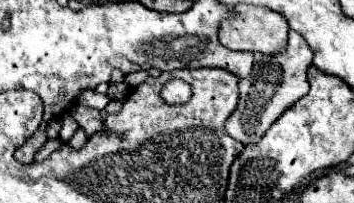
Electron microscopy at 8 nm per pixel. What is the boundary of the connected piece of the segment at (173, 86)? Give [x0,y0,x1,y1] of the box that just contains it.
[161,80,191,104]

